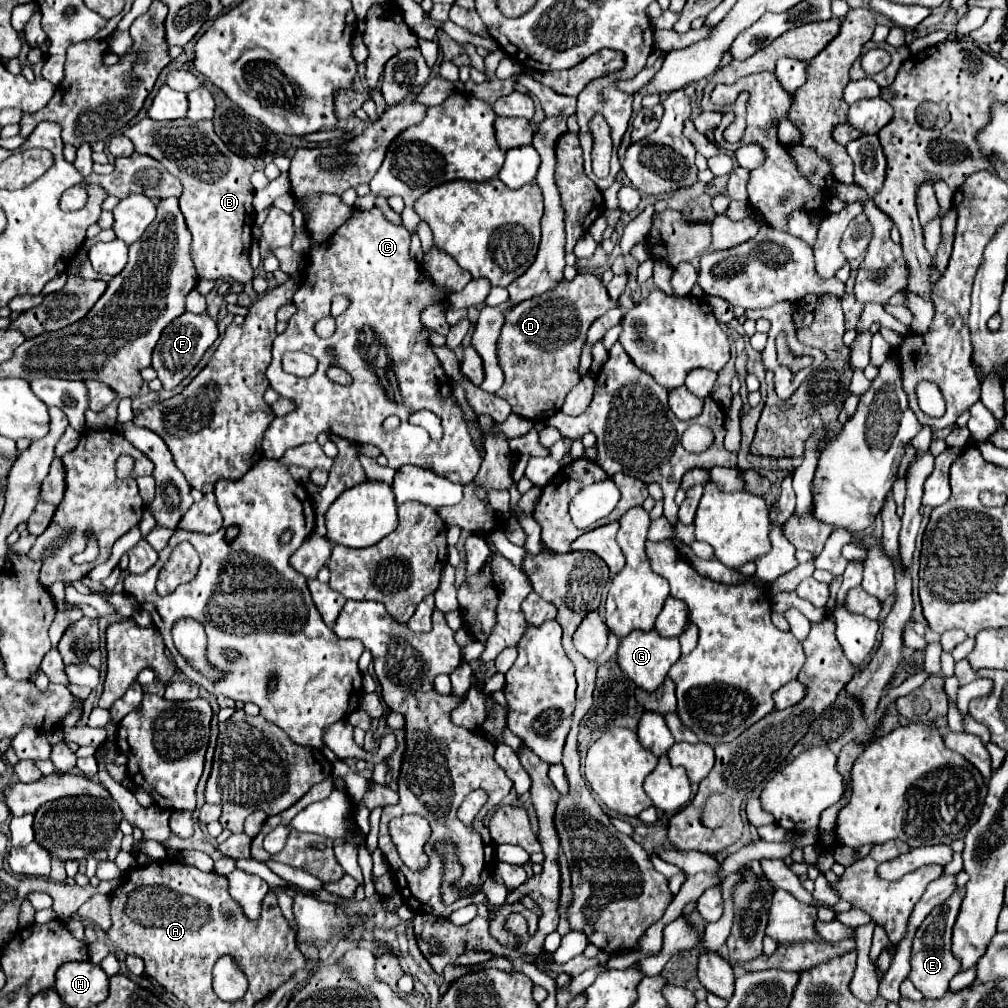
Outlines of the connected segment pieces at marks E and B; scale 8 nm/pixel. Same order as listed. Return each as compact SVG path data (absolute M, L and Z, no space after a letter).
M956 889L952 893L950 899L946 899L942 905L938 905L920 925L920 929L914 935L912 941L912 957L910 957L910 965L912 971L908 975L908 979L914 983L914 987L926 997L926 999L940 999L948 993L950 981L956 973L960 973L960 959L954 957L952 953L952 927L956 923L958 911L960 911L960 903L962 903L964 891Z
M144 117L136 125L126 127L124 135L134 143L136 153L150 155L160 161L168 173L180 179L184 187L180 211L192 233L190 255L198 277L238 283L252 281L254 269L250 267L248 253L256 215L252 207L254 189L250 185L254 167L220 141L212 129L212 121L152 121L150 117Z

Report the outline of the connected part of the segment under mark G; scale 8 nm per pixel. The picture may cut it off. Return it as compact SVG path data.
M654 629L650 633L640 633L640 631L632 631L628 633L628 637L620 639L618 645L618 653L616 653L616 661L620 665L620 669L642 689L646 691L654 691L666 677L668 669L678 661L680 657L680 643L674 637L660 637Z

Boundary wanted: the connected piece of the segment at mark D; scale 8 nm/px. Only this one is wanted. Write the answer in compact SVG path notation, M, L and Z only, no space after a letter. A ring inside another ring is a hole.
M578 273L572 281L562 279L550 293L508 307L498 337L498 361L506 379L496 395L506 399L516 415L530 421L542 421L558 413L568 391L580 381L580 351L590 325L616 305L618 301L608 297L596 275Z

